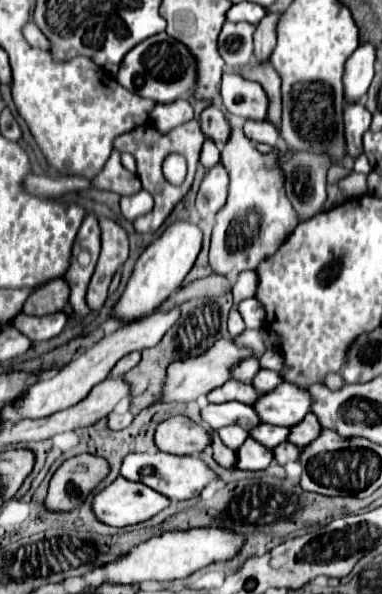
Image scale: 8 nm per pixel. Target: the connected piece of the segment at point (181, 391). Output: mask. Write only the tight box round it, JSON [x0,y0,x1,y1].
[163,339,253,403]

